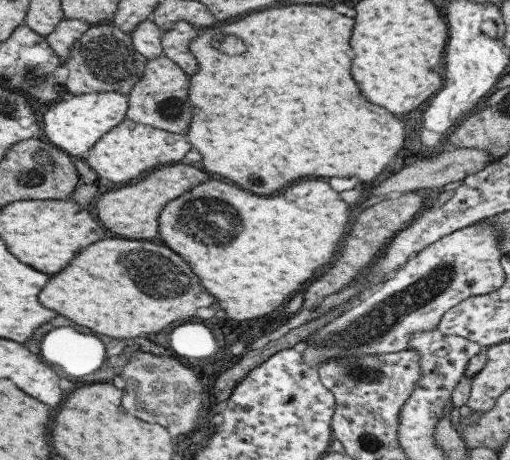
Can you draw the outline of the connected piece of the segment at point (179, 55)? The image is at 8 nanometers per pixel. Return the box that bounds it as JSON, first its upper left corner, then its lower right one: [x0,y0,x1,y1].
[161,21,200,75]

